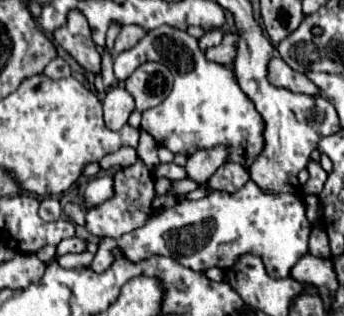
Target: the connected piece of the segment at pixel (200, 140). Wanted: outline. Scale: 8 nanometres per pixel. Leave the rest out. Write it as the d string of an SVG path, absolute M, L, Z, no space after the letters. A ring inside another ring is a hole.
M169 25L149 31L133 49L123 51L115 57L117 81L125 81L137 69L137 65L143 65L147 61L157 61L157 63L163 63L165 67L169 67L173 73L174 83L171 93L165 101L161 101L157 107L152 107L142 114L141 129L143 131L147 131L161 147L167 147L171 153L193 155L197 149L211 149L215 145L227 145L229 161L249 167L257 159L257 155L263 149L263 119L257 113L251 99L247 99L247 95L237 85L235 75L231 73L229 67L207 61L205 51L199 49L199 41L195 37L191 37L189 33L179 31L175 27L169 27Z

